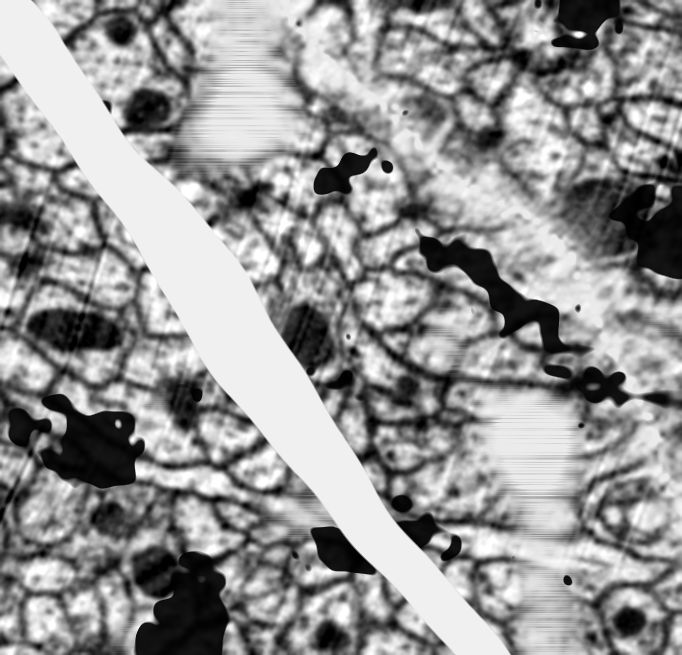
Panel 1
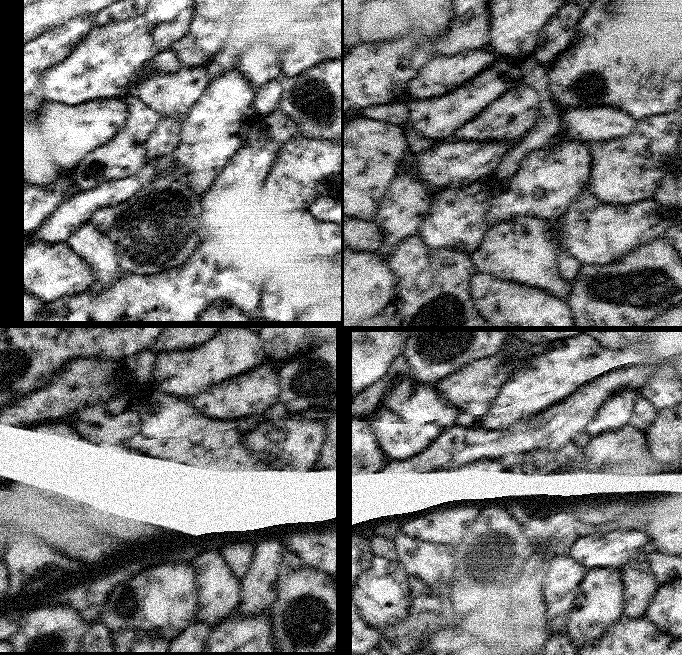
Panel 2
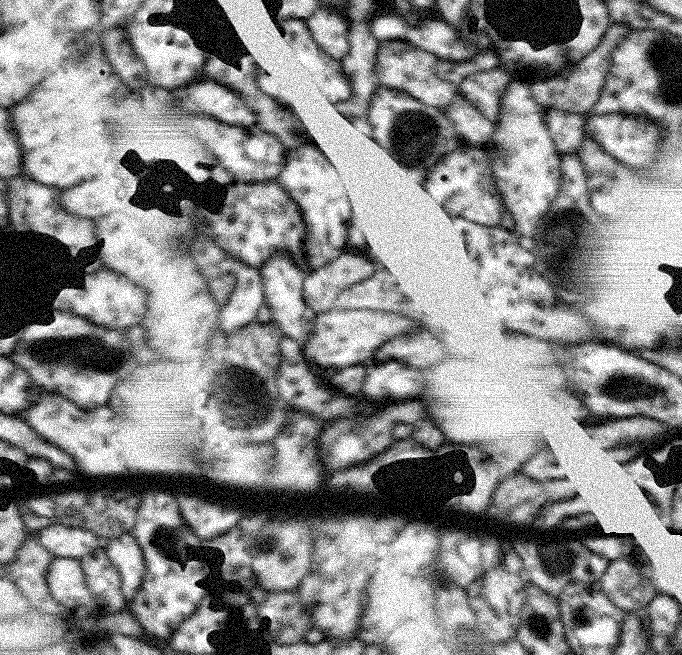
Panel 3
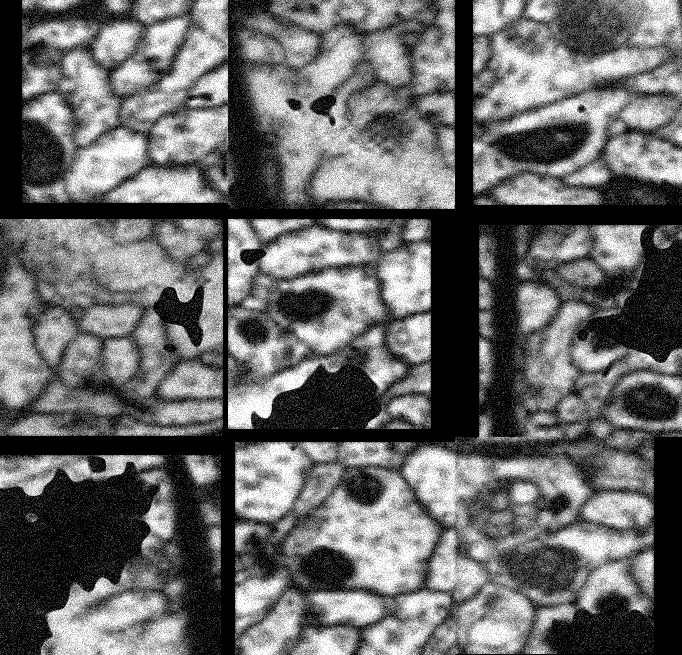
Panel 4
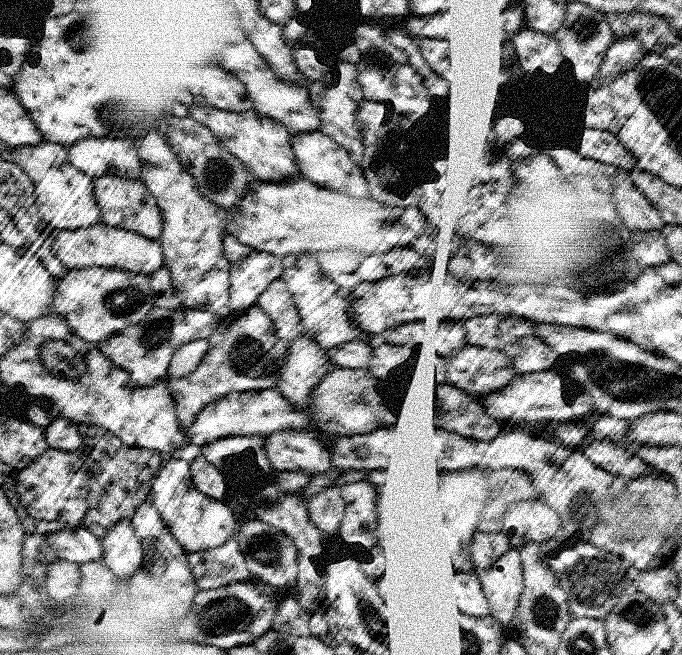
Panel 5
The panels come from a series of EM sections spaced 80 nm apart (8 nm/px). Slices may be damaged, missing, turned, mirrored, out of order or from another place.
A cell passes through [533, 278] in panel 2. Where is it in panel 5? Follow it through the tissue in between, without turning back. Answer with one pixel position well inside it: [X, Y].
[194, 235]

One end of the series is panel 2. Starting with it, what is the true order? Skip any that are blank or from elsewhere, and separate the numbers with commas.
2, 1, 3, 4, 5

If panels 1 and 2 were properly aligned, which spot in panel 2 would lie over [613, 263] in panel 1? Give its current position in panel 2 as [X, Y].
[145, 275]

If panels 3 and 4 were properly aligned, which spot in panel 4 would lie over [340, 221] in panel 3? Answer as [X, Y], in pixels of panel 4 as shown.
[77, 191]

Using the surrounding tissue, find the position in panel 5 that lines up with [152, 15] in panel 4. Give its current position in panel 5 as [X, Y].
[276, 19]

